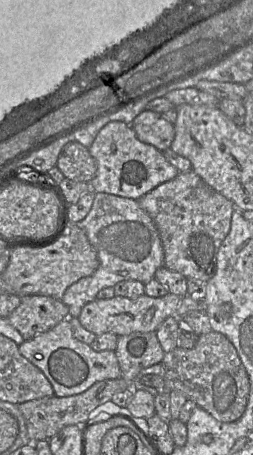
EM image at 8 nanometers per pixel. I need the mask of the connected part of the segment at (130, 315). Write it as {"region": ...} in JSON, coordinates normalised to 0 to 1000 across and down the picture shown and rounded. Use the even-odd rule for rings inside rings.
{"region":[[[668,642],[628,655],[565,646],[538,655],[451,651],[435,657],[379,657],[324,677],[308,701],[336,723],[379,738],[407,732],[451,732],[462,738],[482,738],[534,730],[617,730],[644,705],[692,692],[719,655]]]}

